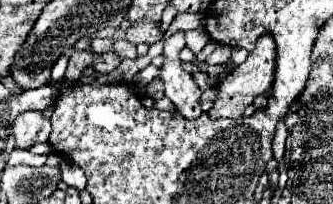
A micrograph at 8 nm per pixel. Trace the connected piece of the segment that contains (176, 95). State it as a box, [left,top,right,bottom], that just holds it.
[161,31,203,119]

